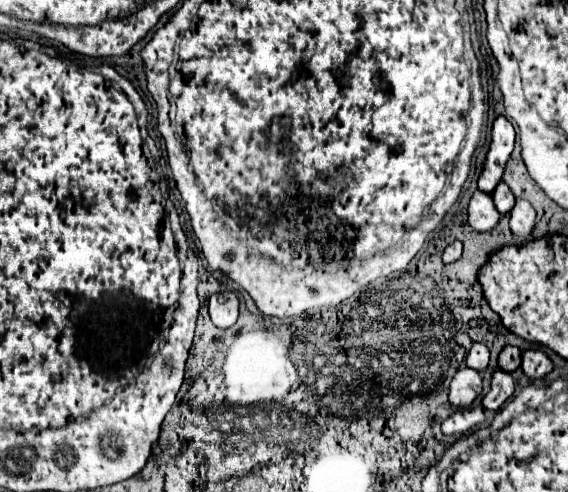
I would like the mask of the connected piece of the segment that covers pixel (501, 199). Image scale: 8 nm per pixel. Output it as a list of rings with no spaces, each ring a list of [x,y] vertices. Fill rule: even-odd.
[[[500,182],[494,188],[492,200],[494,200],[494,206],[498,208],[500,214],[508,214],[512,210],[512,206],[514,206],[514,194],[512,194],[512,190],[504,182]]]

